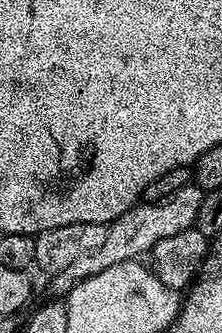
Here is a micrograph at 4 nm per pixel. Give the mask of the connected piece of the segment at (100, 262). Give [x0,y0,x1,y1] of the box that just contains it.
[52,182,206,298]

